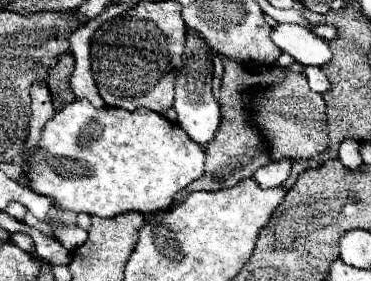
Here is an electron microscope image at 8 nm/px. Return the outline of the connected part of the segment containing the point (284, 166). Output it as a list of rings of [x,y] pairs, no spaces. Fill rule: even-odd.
[[[283,158],[283,160],[275,160],[275,162],[269,162],[267,166],[259,168],[255,172],[255,180],[259,186],[277,186],[277,184],[283,184],[289,174],[291,174],[291,164],[293,160],[291,158]]]

